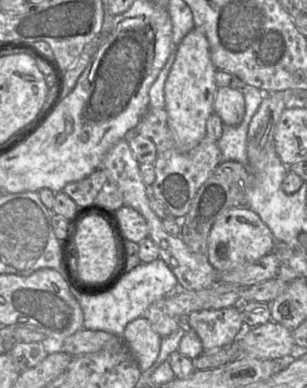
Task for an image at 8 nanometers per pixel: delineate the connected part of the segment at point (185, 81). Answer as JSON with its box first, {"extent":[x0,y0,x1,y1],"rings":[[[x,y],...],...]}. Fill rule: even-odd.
{"extent":[164,28,218,152],"rings":[[[197,28],[192,29],[177,46],[176,58],[164,85],[164,109],[168,114],[168,125],[181,152],[192,150],[207,134],[206,122],[214,113],[214,100],[218,89],[216,71],[205,34]]]}

